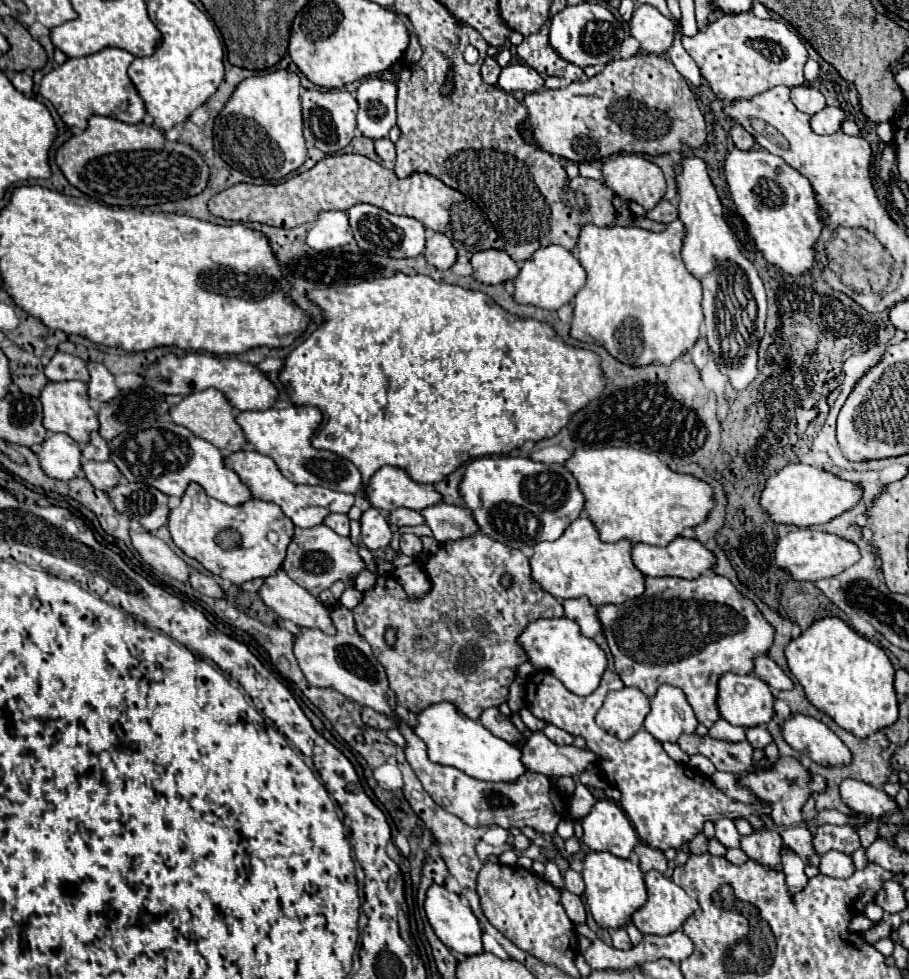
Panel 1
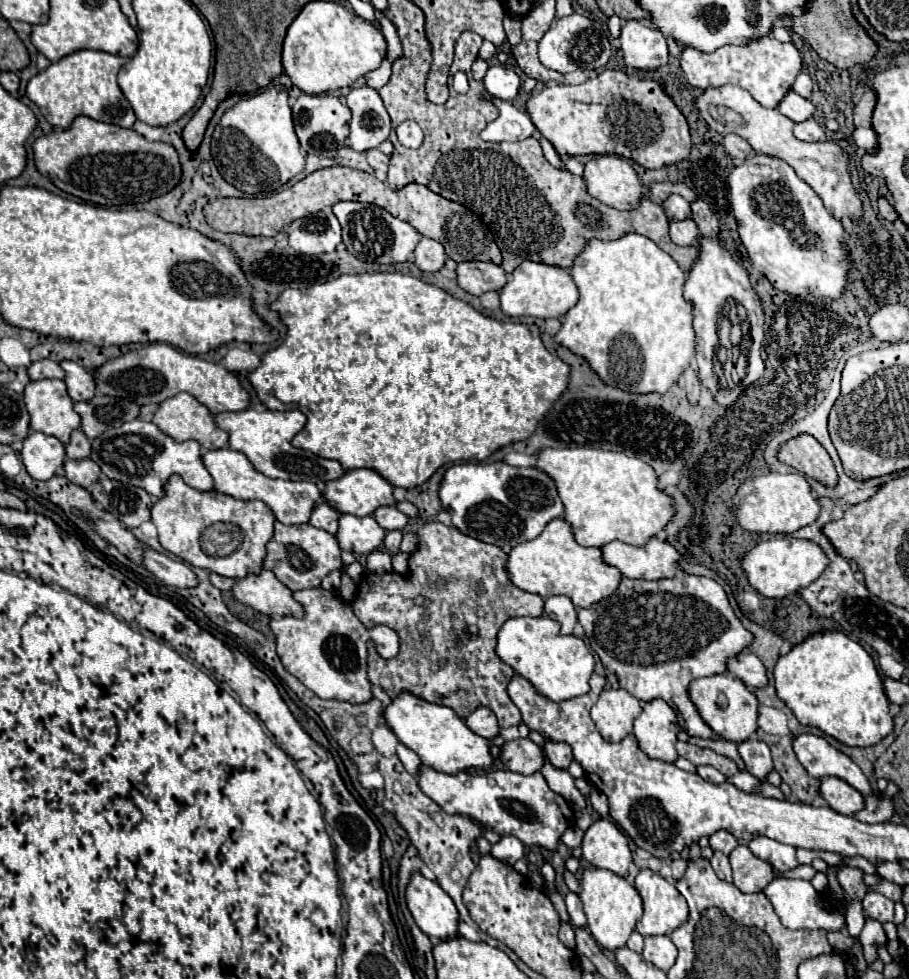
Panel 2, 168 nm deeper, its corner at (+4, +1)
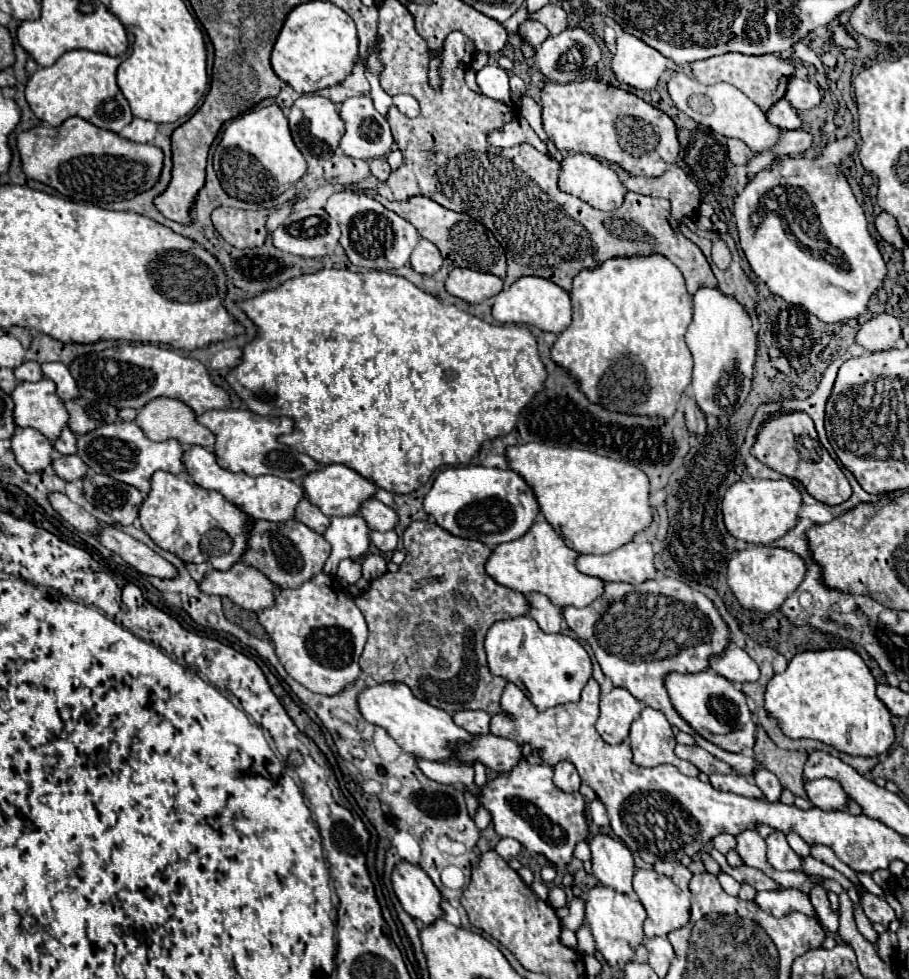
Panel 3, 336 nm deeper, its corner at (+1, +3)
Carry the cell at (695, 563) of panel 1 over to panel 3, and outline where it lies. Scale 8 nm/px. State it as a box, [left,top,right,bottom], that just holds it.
[577,542,659,584]

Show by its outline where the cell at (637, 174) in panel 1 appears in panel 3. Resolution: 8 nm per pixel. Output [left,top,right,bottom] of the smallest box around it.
[559,154,627,210]

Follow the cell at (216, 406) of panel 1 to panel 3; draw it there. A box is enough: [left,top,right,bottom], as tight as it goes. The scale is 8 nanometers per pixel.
[135,398,215,446]

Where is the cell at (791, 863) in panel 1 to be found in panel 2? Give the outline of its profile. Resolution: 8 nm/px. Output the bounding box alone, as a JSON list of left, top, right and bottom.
[764,878,846,930]

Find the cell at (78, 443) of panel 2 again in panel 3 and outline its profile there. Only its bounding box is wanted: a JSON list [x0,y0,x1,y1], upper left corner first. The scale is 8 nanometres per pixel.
[53,428,77,454]

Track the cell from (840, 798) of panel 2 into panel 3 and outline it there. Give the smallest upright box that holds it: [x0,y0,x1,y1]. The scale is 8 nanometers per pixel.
[805,778,847,810]

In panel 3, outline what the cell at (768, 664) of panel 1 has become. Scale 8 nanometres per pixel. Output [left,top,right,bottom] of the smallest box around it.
[709,644,759,682]

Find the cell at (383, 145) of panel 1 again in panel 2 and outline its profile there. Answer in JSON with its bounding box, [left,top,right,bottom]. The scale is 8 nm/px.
[366,148,390,172]

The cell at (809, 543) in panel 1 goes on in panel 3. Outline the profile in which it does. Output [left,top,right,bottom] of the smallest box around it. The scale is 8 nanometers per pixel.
[727,544,807,612]

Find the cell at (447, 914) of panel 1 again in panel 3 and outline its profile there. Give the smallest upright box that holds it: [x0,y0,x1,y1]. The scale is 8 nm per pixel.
[391,862,443,926]

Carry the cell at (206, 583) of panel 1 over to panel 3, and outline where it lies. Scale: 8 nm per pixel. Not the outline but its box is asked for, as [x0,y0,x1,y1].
[99,526,177,578]

